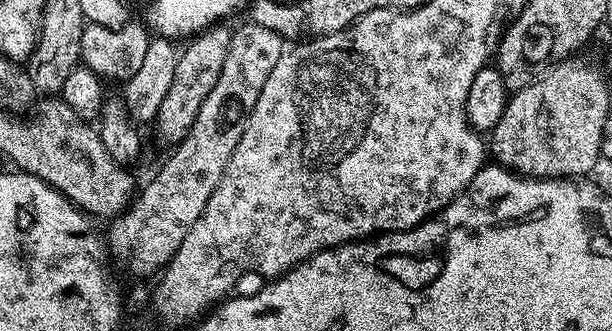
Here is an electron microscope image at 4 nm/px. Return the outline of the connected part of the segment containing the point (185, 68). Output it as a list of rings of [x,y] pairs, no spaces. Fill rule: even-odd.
[[[216,25],[194,36],[178,52],[176,72],[173,83],[166,94],[161,107],[153,120],[155,131],[168,145],[181,142],[193,129],[193,121],[197,121],[197,113],[201,113],[201,105],[205,97],[209,97],[213,85],[217,85],[217,77],[221,77],[221,68],[225,66],[225,53],[229,53],[229,41],[232,28],[227,25]]]

